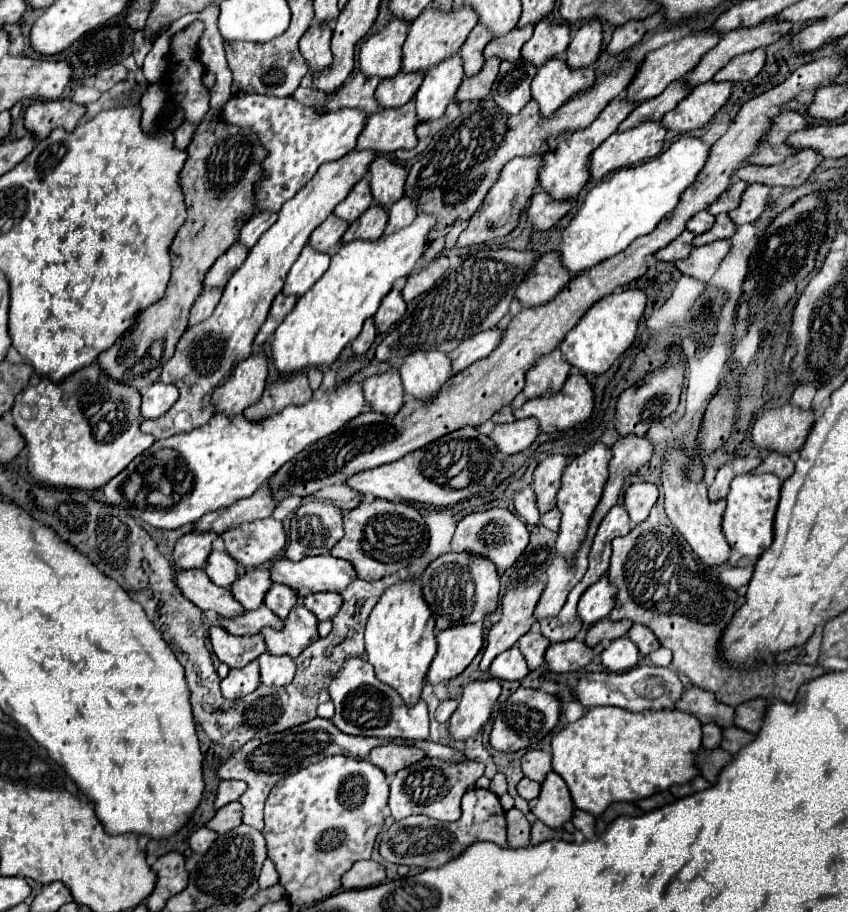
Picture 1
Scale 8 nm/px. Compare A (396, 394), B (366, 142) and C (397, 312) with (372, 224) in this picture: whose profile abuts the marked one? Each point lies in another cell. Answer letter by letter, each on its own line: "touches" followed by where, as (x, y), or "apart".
A: apart
B: apart
C: apart

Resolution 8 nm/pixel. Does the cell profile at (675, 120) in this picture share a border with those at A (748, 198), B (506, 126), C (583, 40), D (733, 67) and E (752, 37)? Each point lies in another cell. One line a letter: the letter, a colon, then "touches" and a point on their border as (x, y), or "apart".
A: apart
B: apart
C: apart
D: touches (722, 80)
E: touches (702, 82)

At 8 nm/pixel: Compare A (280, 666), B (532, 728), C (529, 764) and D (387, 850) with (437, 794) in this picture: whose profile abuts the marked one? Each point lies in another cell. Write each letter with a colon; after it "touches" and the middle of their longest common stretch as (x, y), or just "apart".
A: apart
B: apart
C: apart
D: touches (437, 818)

